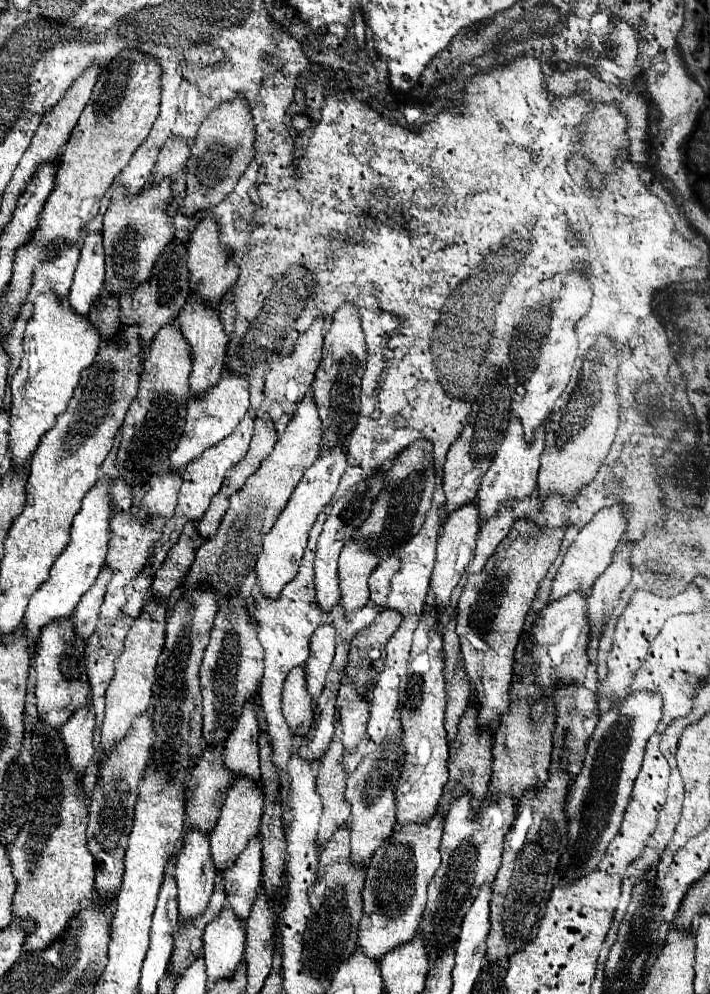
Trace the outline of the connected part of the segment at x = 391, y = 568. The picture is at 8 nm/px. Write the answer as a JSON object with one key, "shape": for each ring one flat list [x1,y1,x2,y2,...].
{"shape":[[395,557,383,559,369,577,369,591,371,591,371,603,377,607,383,607,389,595,389,581,397,573,399,561]]}

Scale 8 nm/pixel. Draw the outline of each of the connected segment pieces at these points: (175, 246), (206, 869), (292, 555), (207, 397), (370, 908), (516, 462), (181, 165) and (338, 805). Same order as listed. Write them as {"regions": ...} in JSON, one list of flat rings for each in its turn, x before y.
{"regions":[[[171,243,165,247,163,255,155,263,155,271,151,281,139,285,131,295,123,295,119,299,121,305,121,323,123,325,139,325,139,343,141,349,147,351,153,337,159,333,163,325,169,325,177,319,181,307,185,305,189,297,189,287,187,287,187,269,185,269,185,245,181,243]],[[193,829,185,839,183,839,183,849,177,853,177,863,175,863,175,881,177,881,177,909,179,909,179,923,185,927,189,925,199,913,205,913,209,897,215,889,215,869,211,863,209,855,209,837,203,831]],[[341,445,325,451,305,471,305,475,303,475,301,483,297,485,297,489,293,491,289,503,285,505,285,509,277,517,271,531,263,537,263,551,259,553,259,559,257,559,257,565,255,565,255,575,257,575,257,583,259,583,259,593,265,599,277,599,281,595,281,589,289,581,293,581,293,577,297,575,303,551,307,547,309,531,311,531,313,523,317,521,317,515,333,499,345,467,347,467,347,461,345,461,345,453,343,453]],[[223,375,219,379,219,383,215,387,211,387,201,399,189,399,185,429,183,429,177,449,169,457,169,469,177,469,177,473,181,473,205,449,217,445,221,439,225,439,229,433,233,433,233,429,245,417,247,409,249,409,247,381,243,377,233,377,233,375]],[[437,811,425,825,395,827,391,837,373,855,363,889,363,919,359,921,357,949,381,961,391,949,409,943,419,931,419,921,427,903,427,885,439,869,439,843,443,833,443,813]],[[511,419,507,435,501,443,501,447,495,453,495,459,489,467,489,471,485,473,479,493,477,493,477,507,479,507,479,519,481,521,489,521,489,517,493,517,493,513,497,513,497,509,501,509,501,505,505,505,505,501,515,501,515,499,527,499,533,495,535,487,537,487,537,475,539,475,539,457,543,453,543,445,545,445,545,427,537,429,535,433,535,443,527,445,523,439,523,427,519,423,519,419]],[[181,139,167,141,157,157,157,163,151,173,151,183,161,183,163,179,171,179,171,191,173,191,173,201,169,205,169,213,175,215,175,197,185,191,185,163,189,157,189,145]],[[337,721,335,735,327,749,327,755,319,763,317,773,317,793,323,803,321,827,317,833,317,847,325,845,329,837,349,821,349,805,345,801,345,771,343,771,343,743,341,743,341,725]]]}

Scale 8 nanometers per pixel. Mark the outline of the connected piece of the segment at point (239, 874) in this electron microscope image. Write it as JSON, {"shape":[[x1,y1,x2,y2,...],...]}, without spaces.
{"shape":[[259,837,251,839,247,849,237,857,237,863,223,873,223,889,227,905,239,921,247,921,261,885,261,843]]}

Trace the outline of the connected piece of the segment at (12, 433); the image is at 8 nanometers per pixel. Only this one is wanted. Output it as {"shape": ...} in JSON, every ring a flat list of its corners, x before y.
{"shape":[[53,293,39,295,35,301,33,317,27,323,23,337,23,359,19,371,11,377,11,417,9,417,9,457,11,467,25,467,37,449,41,437,55,425,73,391,81,379,81,373,95,361,99,349,99,333,87,321,79,317,71,307,61,305]]}

